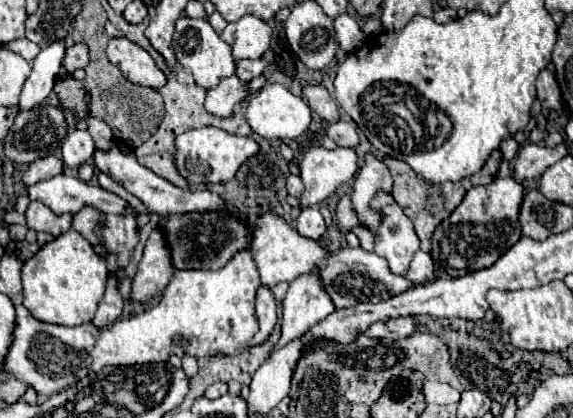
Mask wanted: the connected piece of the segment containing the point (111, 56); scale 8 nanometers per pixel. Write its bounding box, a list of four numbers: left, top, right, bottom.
[106,36,166,90]

